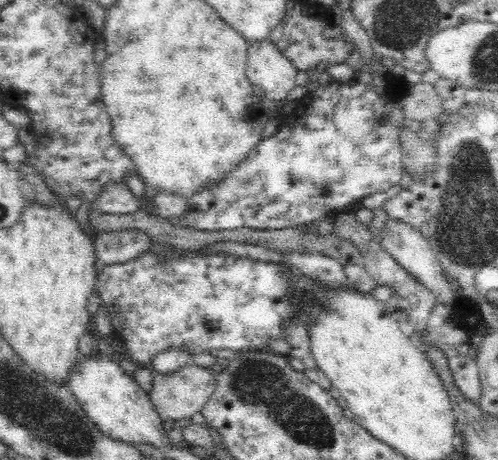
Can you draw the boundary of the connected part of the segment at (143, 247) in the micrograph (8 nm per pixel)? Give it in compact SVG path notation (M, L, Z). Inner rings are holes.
M136 229L98 233L95 240L97 260L102 265L125 264L153 250L154 239Z

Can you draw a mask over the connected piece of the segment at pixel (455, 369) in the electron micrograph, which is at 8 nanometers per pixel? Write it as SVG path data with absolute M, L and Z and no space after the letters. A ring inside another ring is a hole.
M463 353L449 358L448 367L456 388L459 388L466 398L477 402L481 396L481 384L476 360Z

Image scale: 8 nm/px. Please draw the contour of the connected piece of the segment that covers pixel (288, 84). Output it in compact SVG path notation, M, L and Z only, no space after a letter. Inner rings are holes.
M269 38L249 43L246 74L253 85L264 90L263 98L276 102L286 99L296 86L298 71Z

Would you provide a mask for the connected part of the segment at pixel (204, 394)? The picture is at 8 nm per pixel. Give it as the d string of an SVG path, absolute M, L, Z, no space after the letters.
M189 364L184 366L180 371L172 374L154 373L154 382L152 382L152 390L148 394L154 409L158 411L162 422L166 420L174 420L178 424L189 421L191 416L197 412L201 412L206 401L210 400L210 396L216 390L216 382L214 382L214 373L209 368Z

